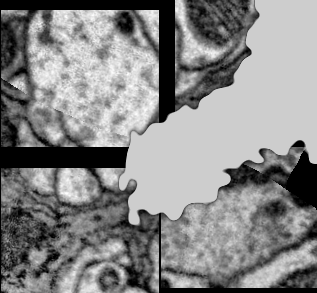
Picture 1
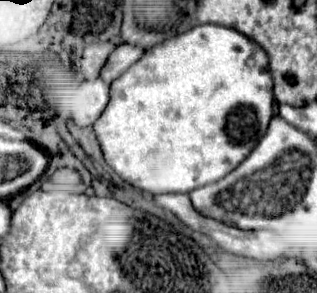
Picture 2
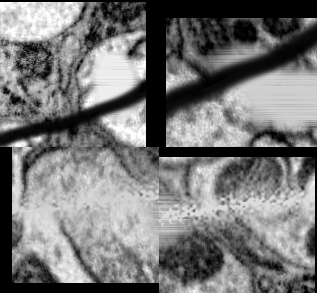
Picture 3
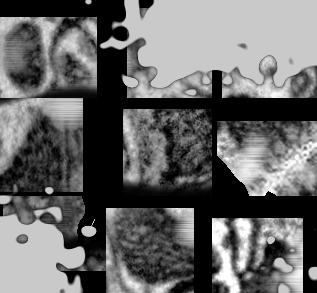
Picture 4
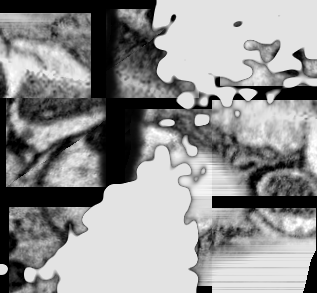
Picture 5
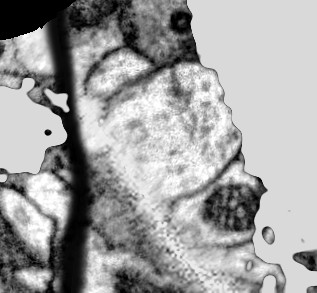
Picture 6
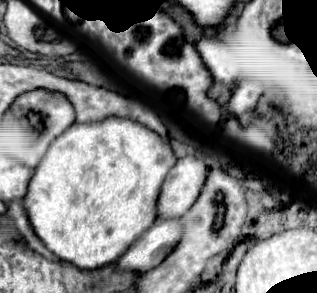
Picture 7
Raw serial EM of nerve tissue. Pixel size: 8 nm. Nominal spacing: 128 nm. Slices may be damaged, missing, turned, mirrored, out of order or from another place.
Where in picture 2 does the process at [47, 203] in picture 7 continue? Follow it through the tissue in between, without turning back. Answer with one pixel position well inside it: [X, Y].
[192, 109]

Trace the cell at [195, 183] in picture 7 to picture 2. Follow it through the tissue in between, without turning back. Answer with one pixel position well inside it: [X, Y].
[92, 97]

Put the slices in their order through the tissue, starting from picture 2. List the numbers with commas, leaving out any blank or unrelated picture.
2, 5, 4, 1, 3, 6, 7

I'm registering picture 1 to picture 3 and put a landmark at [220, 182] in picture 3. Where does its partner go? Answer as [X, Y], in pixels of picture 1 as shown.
[200, 25]

